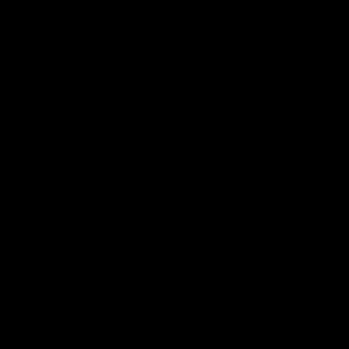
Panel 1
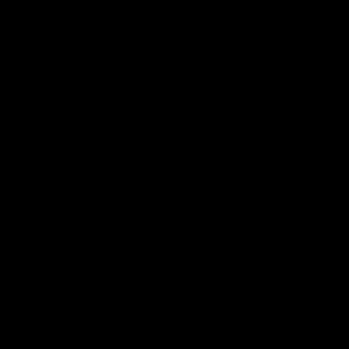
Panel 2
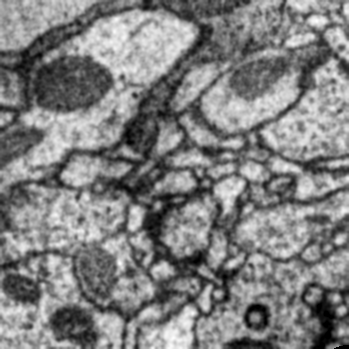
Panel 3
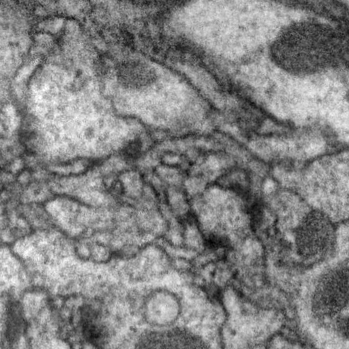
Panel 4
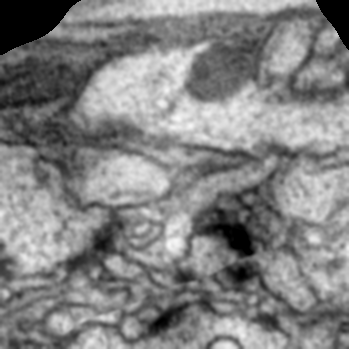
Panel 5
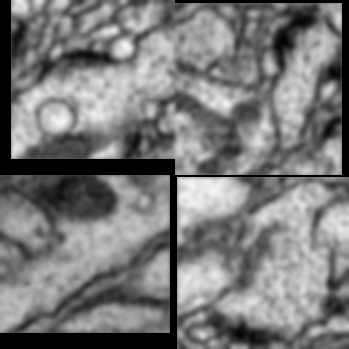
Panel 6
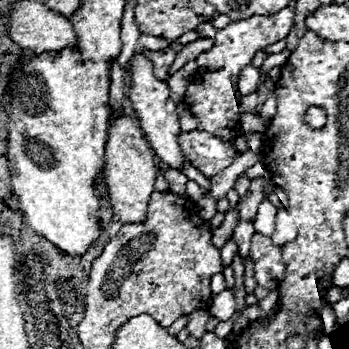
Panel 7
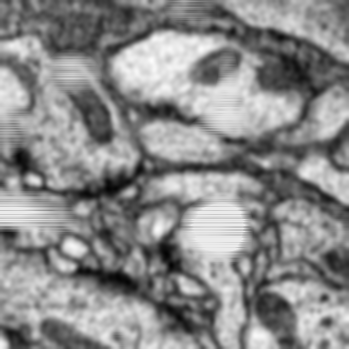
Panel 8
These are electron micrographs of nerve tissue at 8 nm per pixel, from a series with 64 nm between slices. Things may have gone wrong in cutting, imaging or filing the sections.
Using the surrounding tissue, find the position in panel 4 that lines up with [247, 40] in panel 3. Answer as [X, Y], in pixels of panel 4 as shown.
[131, 34]

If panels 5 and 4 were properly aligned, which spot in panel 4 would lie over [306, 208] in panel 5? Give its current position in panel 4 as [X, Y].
[329, 204]

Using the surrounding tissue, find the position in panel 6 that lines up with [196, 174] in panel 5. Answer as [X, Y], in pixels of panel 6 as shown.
[118, 296]

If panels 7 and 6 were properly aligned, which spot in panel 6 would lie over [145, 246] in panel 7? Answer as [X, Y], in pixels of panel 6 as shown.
[251, 276]

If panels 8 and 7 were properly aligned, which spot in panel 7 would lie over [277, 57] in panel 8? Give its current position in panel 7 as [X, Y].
[13, 103]

